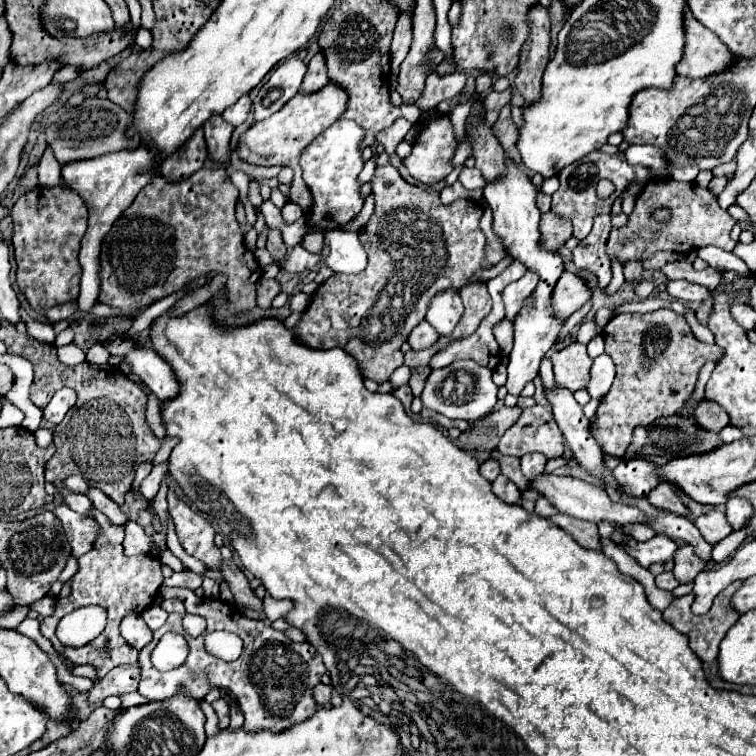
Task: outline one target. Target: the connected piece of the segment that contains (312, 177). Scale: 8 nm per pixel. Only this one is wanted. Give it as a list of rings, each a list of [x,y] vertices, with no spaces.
[[[339,119],[303,149],[299,165],[303,169],[303,181],[311,191],[311,205],[307,211],[307,221],[311,229],[317,231],[343,229],[363,209],[365,199],[361,195],[361,183],[359,183],[359,173],[365,165],[361,149],[363,135],[365,129],[359,127],[355,121]]]

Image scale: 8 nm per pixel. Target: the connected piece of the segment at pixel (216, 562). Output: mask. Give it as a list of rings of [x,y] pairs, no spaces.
[[[173,491],[167,493],[169,515],[175,525],[175,533],[181,541],[181,547],[203,561],[211,571],[219,571],[223,557],[219,547],[215,545],[215,529],[207,523],[207,519],[195,511],[191,511]]]

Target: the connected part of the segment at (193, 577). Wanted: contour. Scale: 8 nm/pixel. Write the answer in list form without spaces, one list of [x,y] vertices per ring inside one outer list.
[[[185,569],[185,571],[181,571],[181,573],[173,573],[173,575],[171,575],[169,579],[165,579],[165,581],[169,581],[167,585],[171,585],[171,587],[187,587],[187,589],[191,589],[191,591],[199,589],[201,583],[203,583],[203,579],[201,579],[197,573],[189,571],[189,569]]]

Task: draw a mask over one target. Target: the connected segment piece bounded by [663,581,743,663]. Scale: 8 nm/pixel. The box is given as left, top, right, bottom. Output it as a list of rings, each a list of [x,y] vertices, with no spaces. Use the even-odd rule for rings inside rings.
[[[735,581],[735,583],[731,583],[725,591],[721,591],[721,593],[715,597],[713,607],[711,607],[711,611],[709,611],[707,615],[697,617],[697,615],[691,613],[689,595],[685,595],[685,597],[681,597],[681,599],[673,599],[673,603],[663,611],[663,619],[665,619],[667,623],[671,623],[677,631],[681,631],[681,633],[685,633],[685,635],[689,637],[689,647],[691,647],[691,649],[695,651],[695,655],[697,655],[701,661],[705,661],[705,663],[715,663],[715,661],[717,661],[717,653],[719,653],[719,643],[721,643],[721,639],[725,637],[725,633],[729,631],[729,627],[739,619],[737,611],[731,607],[731,597],[733,597],[733,593],[735,593],[741,585],[743,585],[743,581]]]

